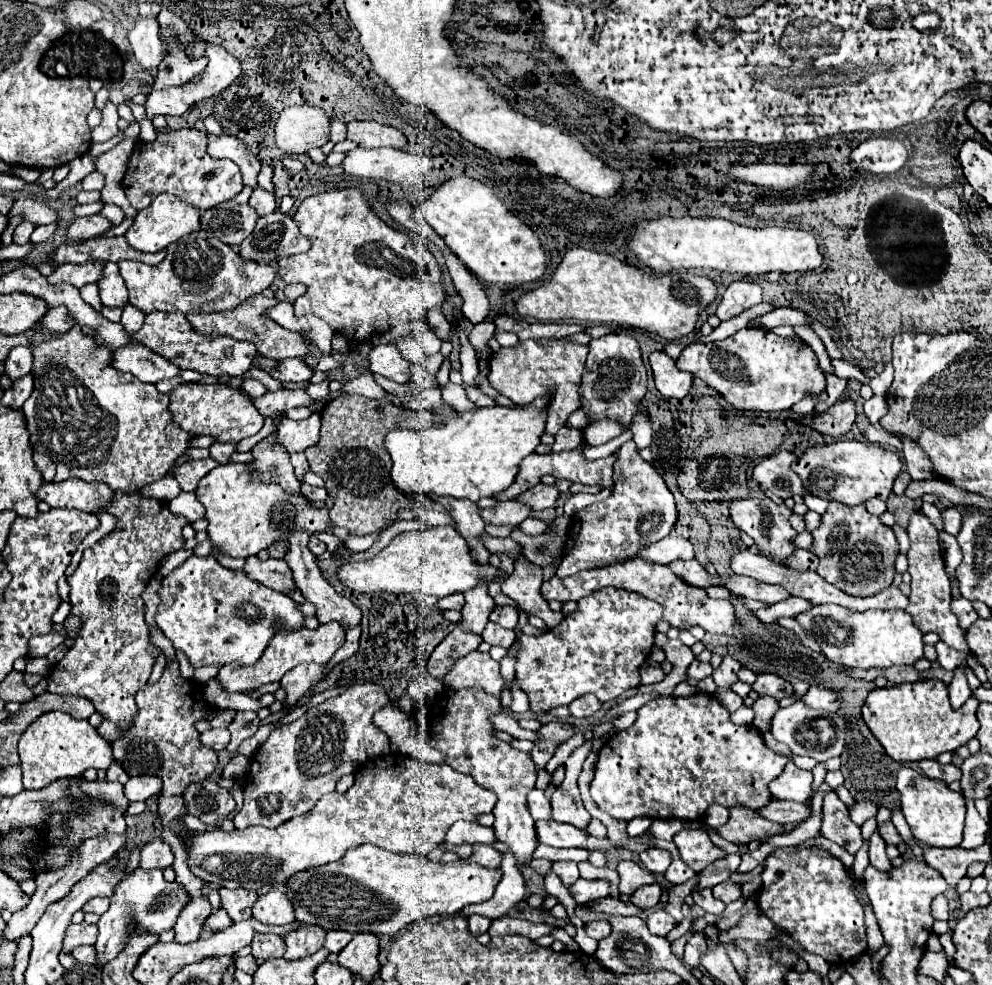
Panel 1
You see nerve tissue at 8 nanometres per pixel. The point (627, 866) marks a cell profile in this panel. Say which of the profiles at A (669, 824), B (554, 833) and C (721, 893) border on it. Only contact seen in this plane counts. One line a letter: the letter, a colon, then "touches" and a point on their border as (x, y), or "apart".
A: apart
B: apart
C: apart

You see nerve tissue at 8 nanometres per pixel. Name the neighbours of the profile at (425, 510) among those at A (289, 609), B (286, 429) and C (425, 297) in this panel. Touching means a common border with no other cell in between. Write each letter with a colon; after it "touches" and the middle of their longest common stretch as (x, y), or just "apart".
A: apart
B: touches (319, 433)
C: apart

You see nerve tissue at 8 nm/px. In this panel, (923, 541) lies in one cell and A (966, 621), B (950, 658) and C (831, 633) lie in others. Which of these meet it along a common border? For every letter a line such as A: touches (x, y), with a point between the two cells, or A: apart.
A: touches (955, 615)
B: touches (954, 647)
C: touches (914, 621)

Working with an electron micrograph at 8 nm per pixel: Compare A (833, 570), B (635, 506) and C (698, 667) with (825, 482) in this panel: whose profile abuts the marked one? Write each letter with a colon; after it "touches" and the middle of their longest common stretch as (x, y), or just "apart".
A: touches (846, 503)
B: apart
C: apart

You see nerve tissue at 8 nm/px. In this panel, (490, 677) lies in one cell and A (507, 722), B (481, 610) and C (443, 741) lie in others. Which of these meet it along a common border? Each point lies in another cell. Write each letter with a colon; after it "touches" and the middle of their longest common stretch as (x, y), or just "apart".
A: apart
B: apart
C: touches (482, 690)

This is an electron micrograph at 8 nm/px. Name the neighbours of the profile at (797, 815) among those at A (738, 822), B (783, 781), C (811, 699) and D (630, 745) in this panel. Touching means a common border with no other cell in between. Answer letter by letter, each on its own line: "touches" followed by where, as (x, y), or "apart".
A: touches (770, 819)
B: touches (789, 800)
C: apart
D: touches (766, 805)

